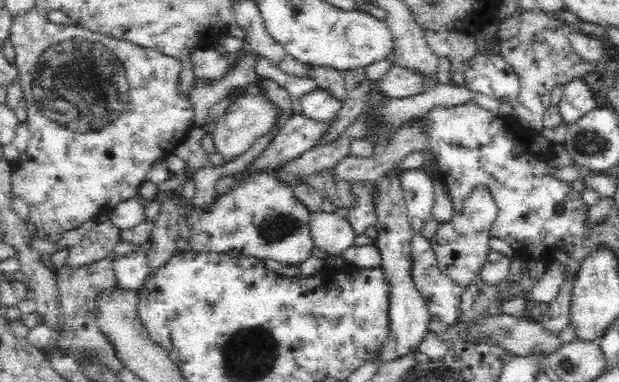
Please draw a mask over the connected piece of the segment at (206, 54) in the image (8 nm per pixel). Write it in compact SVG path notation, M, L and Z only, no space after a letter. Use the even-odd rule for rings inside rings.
M197 47L191 50L190 62L193 77L199 79L223 79L229 71L229 59L214 48Z

